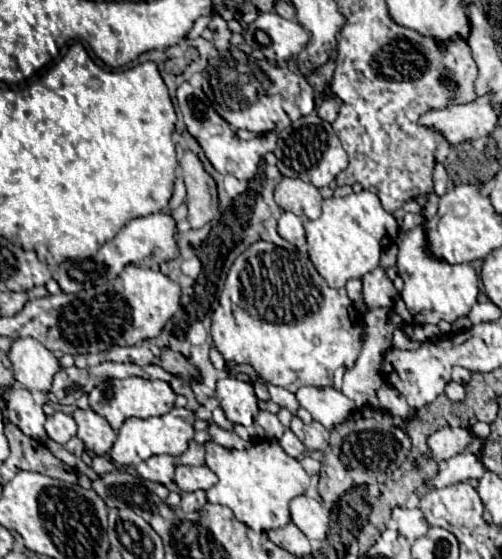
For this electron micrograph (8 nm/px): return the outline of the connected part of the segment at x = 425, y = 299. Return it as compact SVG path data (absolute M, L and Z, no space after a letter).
M414 227L398 239L398 275L404 279L404 289L400 293L412 321L416 325L438 321L454 323L460 317L466 317L478 301L478 277L472 265L450 265L438 257L428 255L428 237L426 227Z

